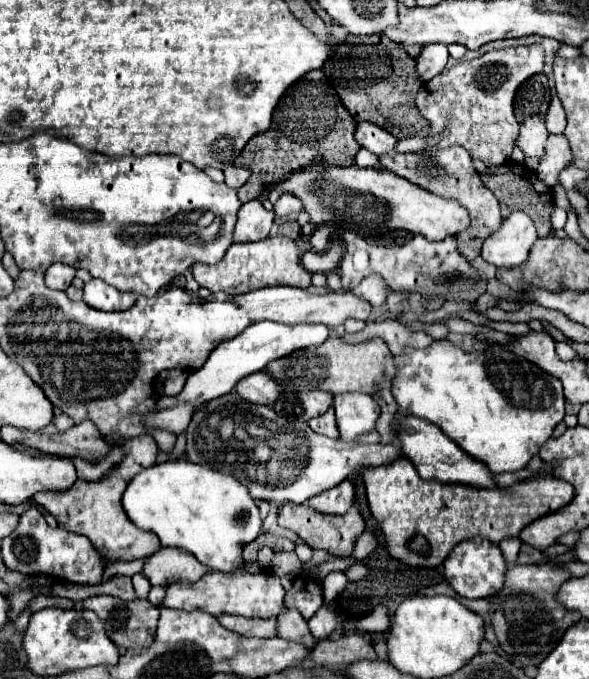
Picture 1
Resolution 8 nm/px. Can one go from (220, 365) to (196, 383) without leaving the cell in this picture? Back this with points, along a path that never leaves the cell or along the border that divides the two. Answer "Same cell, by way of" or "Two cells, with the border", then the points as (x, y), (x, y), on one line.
Same cell, by way of (209, 375)

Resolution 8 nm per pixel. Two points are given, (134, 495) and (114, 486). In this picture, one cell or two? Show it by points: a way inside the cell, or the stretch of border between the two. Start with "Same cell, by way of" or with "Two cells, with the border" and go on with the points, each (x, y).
Two cells, with the border (156, 463), (154, 466), (139, 472), (129, 482), (122, 497), (122, 505), (127, 516), (129, 516), (129, 520), (139, 526), (139, 528), (151, 531)

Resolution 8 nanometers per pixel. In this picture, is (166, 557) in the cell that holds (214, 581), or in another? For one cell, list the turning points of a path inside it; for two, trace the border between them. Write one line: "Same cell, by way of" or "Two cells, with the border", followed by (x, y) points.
Two cells, with the border (167, 586), (172, 585), (172, 583), (176, 581), (187, 581), (195, 583), (198, 582), (203, 576), (205, 576), (205, 574), (208, 574), (212, 571)

